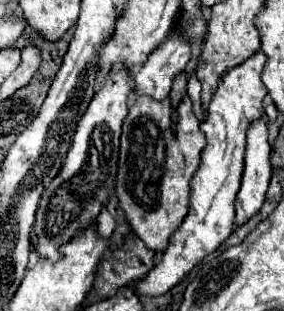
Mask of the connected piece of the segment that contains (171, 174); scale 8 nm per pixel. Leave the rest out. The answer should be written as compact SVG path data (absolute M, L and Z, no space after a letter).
M135 97L133 105L129 107L129 115L123 121L123 135L121 135L121 155L119 155L119 171L117 171L117 195L119 195L119 203L121 209L125 211L135 235L149 247L155 249L159 253L163 253L169 245L171 235L179 229L179 225L183 223L183 219L189 213L189 205L191 205L191 179L195 175L195 171L199 169L201 163L201 151L205 147L205 137L199 129L199 121L193 115L191 109L191 101L189 97L183 97L181 105L179 105L179 121L175 125L171 125L171 103L167 101L155 101L151 97Z

